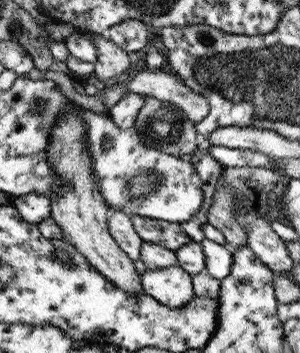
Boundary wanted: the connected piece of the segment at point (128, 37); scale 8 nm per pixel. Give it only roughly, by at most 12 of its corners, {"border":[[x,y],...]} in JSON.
{"border":[[126,19],[101,34],[126,52],[143,51],[149,27]]}

